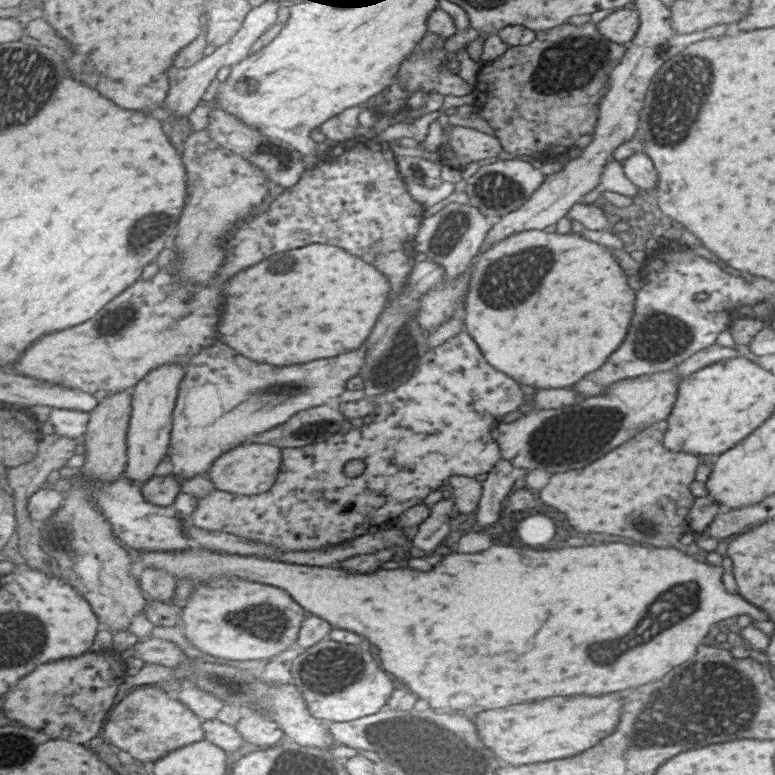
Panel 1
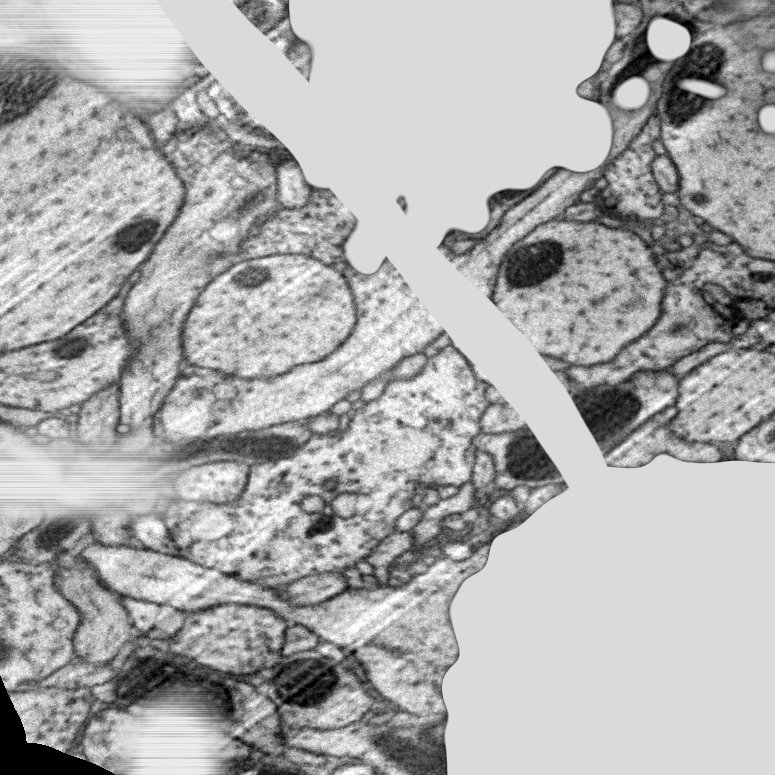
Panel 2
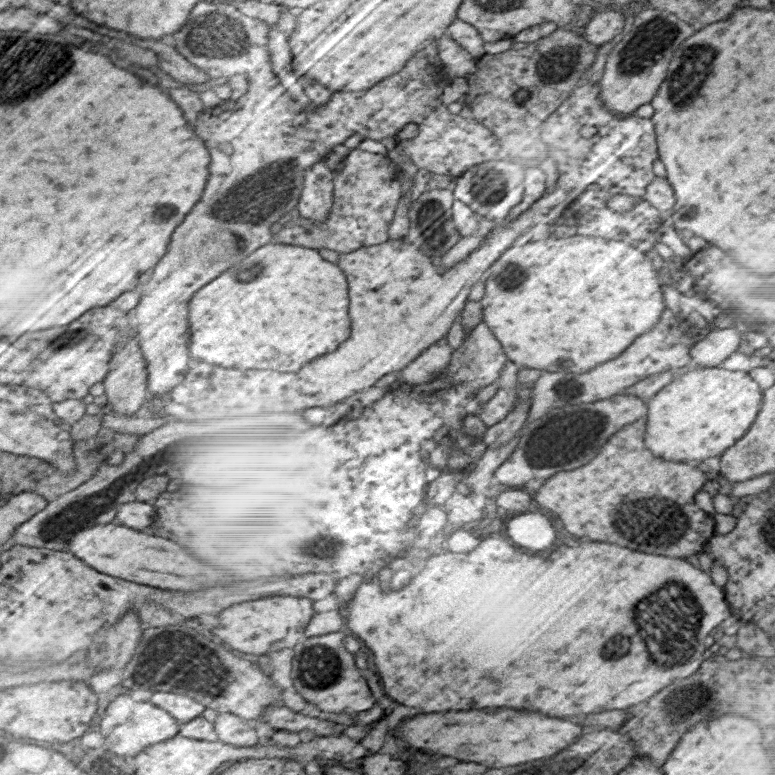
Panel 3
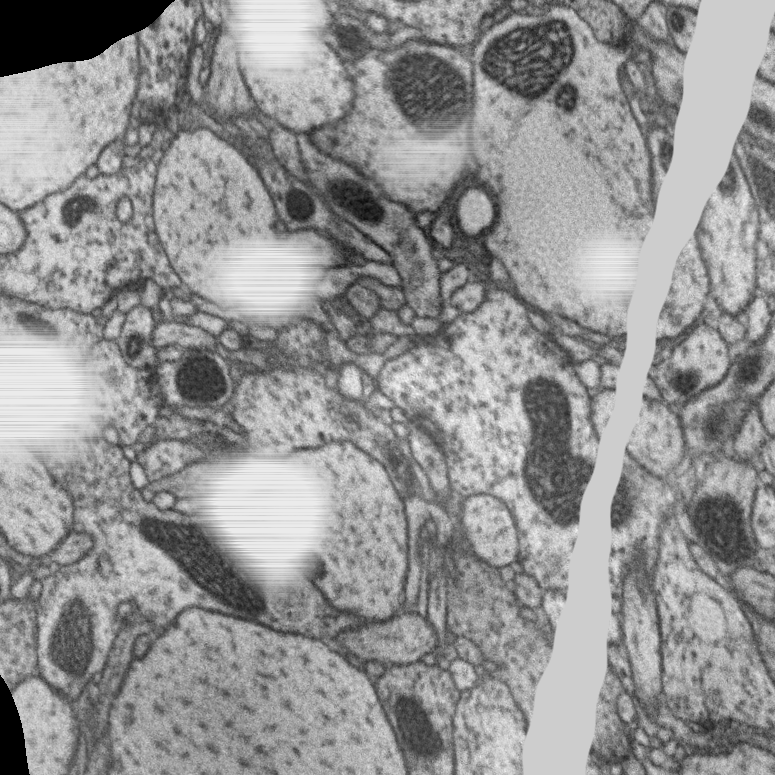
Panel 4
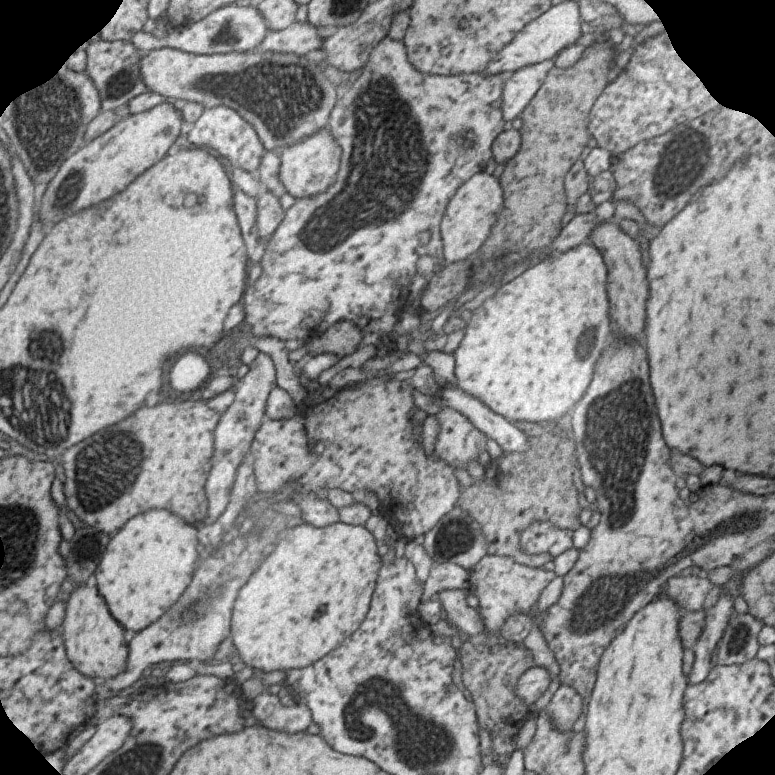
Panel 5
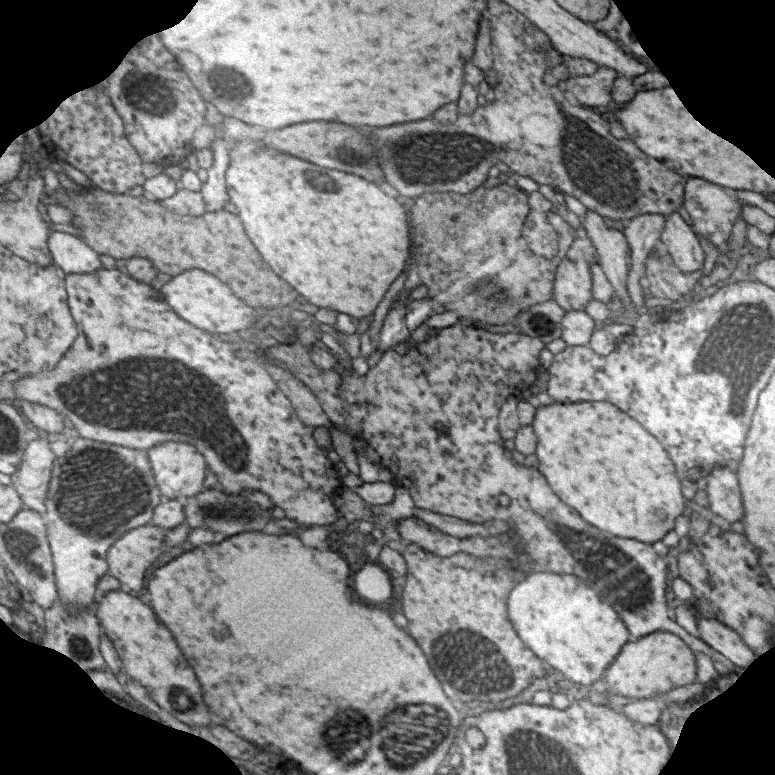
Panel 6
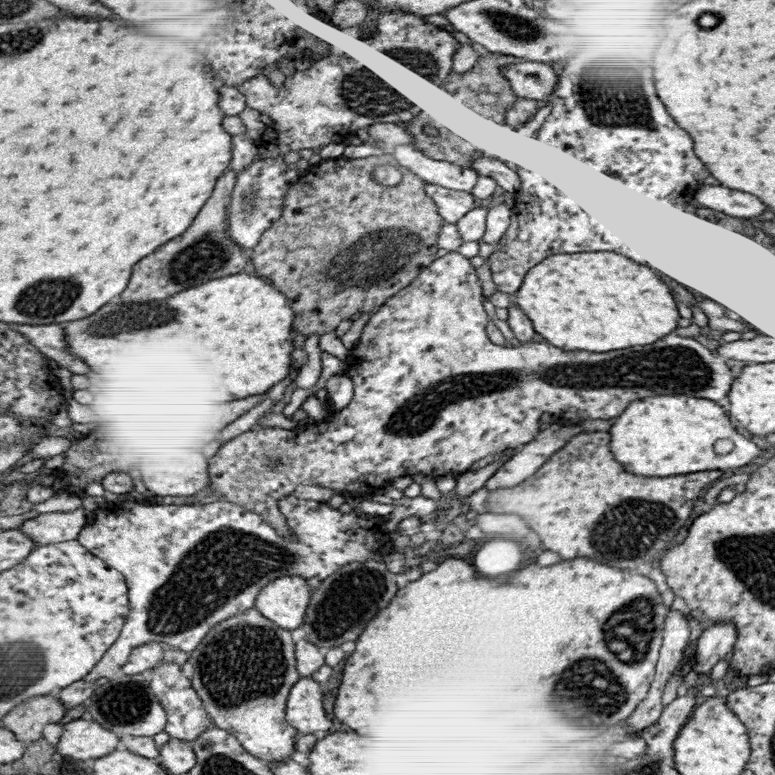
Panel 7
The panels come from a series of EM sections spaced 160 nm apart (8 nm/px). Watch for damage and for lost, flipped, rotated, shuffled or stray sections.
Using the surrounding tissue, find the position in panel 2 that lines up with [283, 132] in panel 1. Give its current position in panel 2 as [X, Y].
[262, 147]

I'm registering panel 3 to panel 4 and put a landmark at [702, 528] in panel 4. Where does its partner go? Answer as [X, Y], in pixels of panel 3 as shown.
[173, 637]

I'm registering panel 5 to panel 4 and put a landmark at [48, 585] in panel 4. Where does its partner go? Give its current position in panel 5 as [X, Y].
[712, 569]

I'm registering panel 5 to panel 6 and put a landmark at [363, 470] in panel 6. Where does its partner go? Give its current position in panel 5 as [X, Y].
[305, 361]

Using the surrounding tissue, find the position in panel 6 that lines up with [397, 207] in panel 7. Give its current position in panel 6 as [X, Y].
[533, 265]

